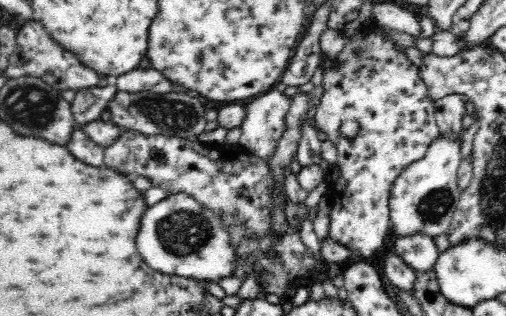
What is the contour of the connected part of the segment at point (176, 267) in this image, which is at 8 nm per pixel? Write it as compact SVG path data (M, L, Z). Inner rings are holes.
M186 193L171 194L146 208L138 232L138 252L154 270L167 275L183 276L199 282L218 282L232 276L236 270L236 247L230 241L230 231L222 223L222 215L200 205Z

